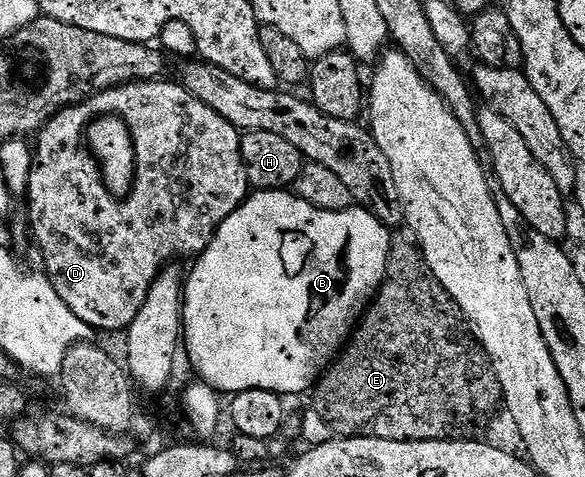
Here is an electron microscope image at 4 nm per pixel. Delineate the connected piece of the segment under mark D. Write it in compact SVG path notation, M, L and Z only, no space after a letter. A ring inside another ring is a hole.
M158 79L155 81L130 81L128 85L114 85L108 89L102 89L101 92L88 97L86 101L80 101L78 105L72 105L66 109L60 109L52 119L36 134L35 148L33 149L33 166L31 167L31 179L29 180L29 191L27 202L29 201L29 217L27 216L27 225L31 230L31 237L37 240L37 245L41 248L41 261L43 272L48 277L51 287L67 303L71 312L81 320L84 325L89 326L90 330L106 329L113 333L116 329L120 331L128 330L130 323L139 315L139 307L143 305L143 299L147 297L147 291L151 283L155 281L158 273L166 268L176 257L196 258L211 243L211 239L217 233L219 228L228 217L232 215L237 208L250 196L251 186L245 178L245 168L241 158L241 139L242 134L223 115L211 111L207 103L195 99L176 80ZM112 115L121 118L126 127L129 128L129 134L135 147L137 156L137 178L133 181L133 189L129 196L118 200L117 213L93 213L93 177L95 181L95 165L91 160L91 154L87 148L87 130L90 121L102 116Z

